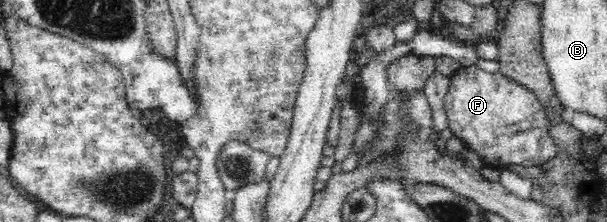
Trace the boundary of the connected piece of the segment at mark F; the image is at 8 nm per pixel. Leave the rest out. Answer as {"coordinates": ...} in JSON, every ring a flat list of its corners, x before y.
{"coordinates":[[477,65,460,67,449,79,449,92,443,101,448,127,465,147,475,150,485,166,531,167,557,155,545,106,531,91,507,79,500,71,489,73]]}

